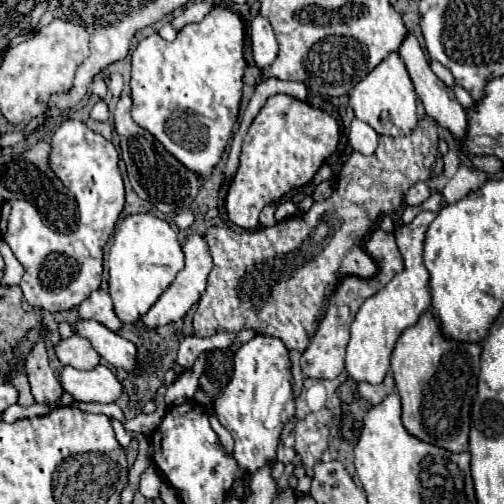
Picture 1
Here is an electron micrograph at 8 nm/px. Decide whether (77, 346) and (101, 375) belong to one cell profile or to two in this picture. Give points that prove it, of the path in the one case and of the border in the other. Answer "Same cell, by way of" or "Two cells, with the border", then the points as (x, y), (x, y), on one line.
Two cells, with the border (64, 366), (73, 366), (78, 370), (93, 370), (94, 368), (96, 368), (96, 366), (99, 366), (99, 364)

